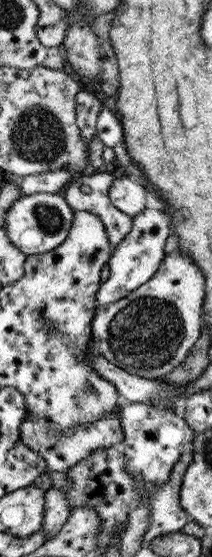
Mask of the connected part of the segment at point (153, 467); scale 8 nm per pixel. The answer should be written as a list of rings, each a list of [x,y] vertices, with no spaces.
[[[123,402],[121,406],[121,425],[124,431],[121,443],[126,454],[126,470],[133,478],[142,480],[150,486],[149,494],[154,494],[152,486],[168,482],[176,461],[184,453],[195,437],[195,432],[188,423],[170,409],[158,408],[151,403]]]

